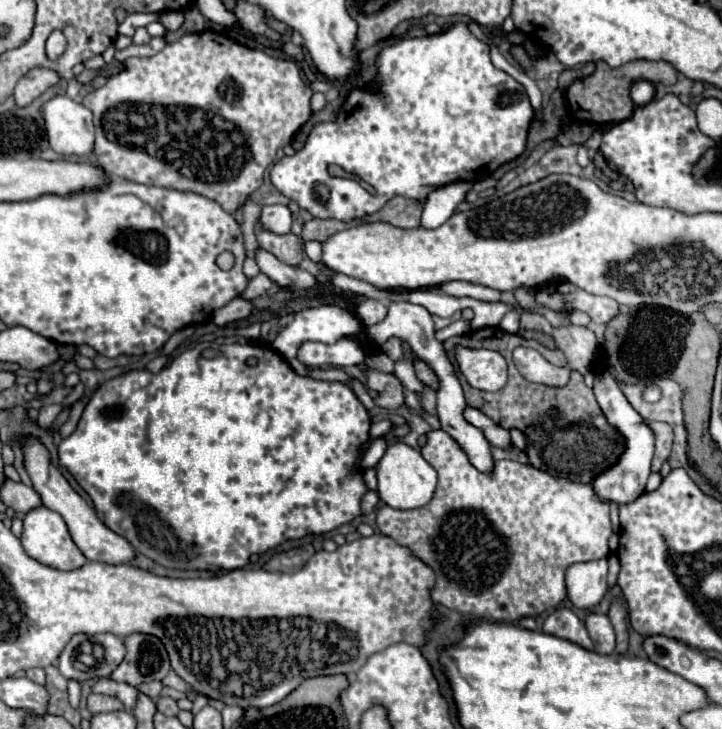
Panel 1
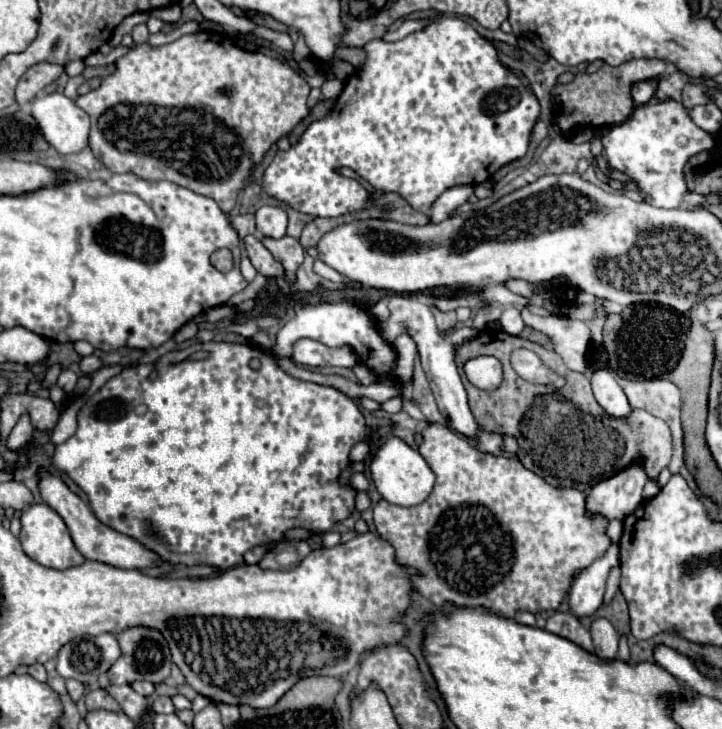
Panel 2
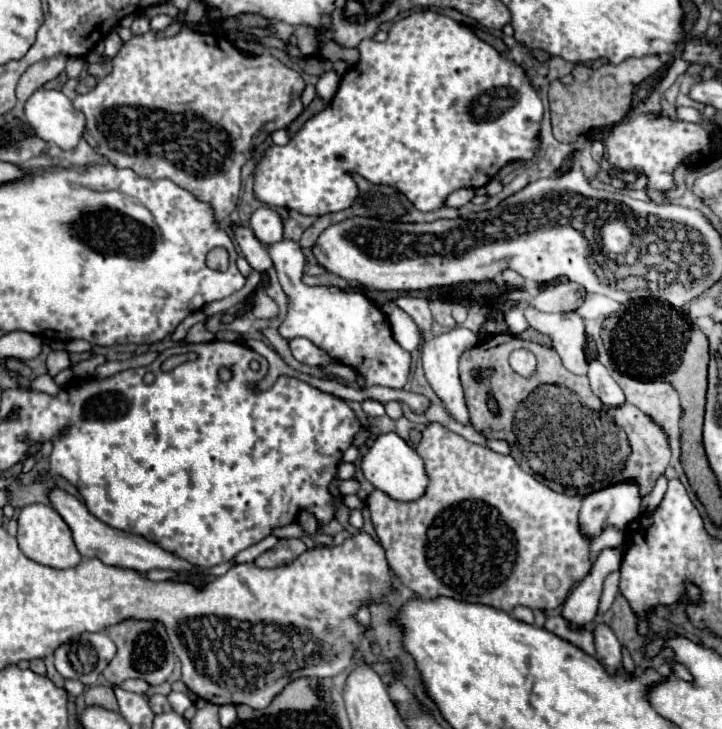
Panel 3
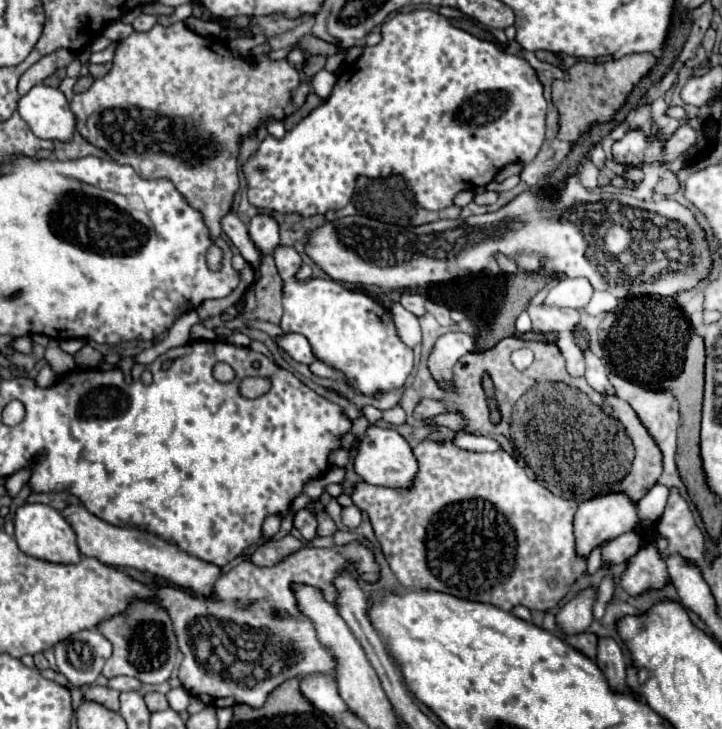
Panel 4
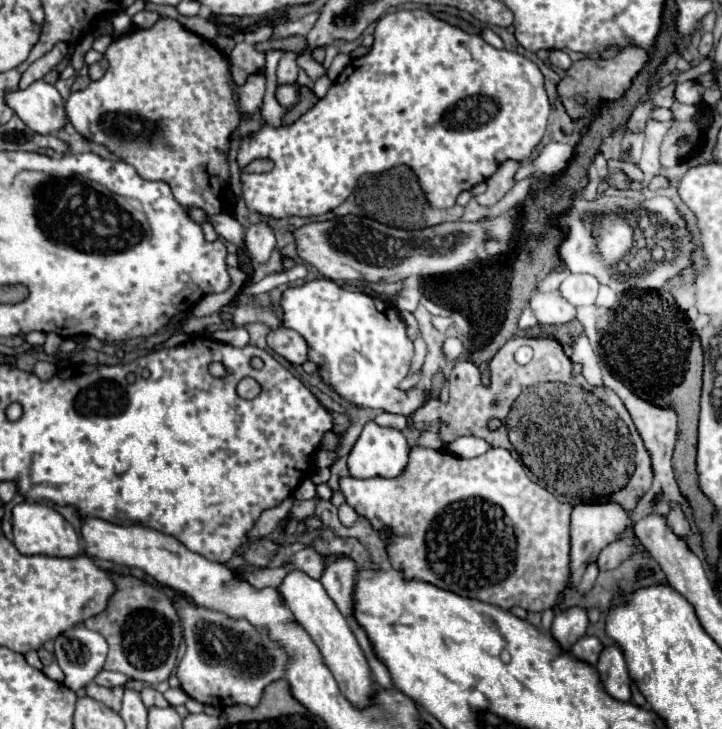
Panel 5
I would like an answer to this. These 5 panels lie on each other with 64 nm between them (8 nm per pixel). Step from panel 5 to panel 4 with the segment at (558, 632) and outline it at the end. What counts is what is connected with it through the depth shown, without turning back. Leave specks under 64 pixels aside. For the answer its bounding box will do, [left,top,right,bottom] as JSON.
[556,586,596,634]

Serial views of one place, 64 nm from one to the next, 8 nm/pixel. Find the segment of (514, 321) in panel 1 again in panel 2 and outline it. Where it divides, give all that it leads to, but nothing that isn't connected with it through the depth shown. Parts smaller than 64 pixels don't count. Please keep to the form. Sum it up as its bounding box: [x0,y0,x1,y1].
[500,306,524,336]

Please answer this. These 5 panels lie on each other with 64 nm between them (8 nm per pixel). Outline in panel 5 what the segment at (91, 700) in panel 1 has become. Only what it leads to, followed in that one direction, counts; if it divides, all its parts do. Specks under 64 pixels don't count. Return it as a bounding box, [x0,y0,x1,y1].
[86,684,122,712]

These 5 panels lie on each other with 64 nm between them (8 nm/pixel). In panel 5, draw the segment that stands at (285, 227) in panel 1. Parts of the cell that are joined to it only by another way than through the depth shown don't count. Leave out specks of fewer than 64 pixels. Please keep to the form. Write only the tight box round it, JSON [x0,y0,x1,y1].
[244,222,276,262]

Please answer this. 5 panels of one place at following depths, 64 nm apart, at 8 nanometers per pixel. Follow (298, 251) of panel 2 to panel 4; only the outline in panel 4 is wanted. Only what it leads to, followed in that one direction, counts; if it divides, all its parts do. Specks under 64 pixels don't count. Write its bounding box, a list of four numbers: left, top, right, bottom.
[272,244,414,396]

